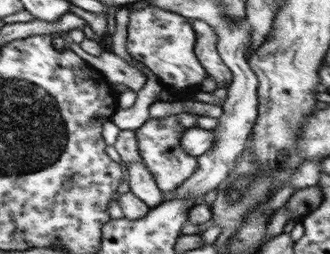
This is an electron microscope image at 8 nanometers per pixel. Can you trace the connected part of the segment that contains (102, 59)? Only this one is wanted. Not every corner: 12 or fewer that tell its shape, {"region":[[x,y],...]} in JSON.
{"region":[[65,32],[69,50],[98,69],[111,84],[125,84],[139,91],[146,75],[112,51],[90,56]]}

